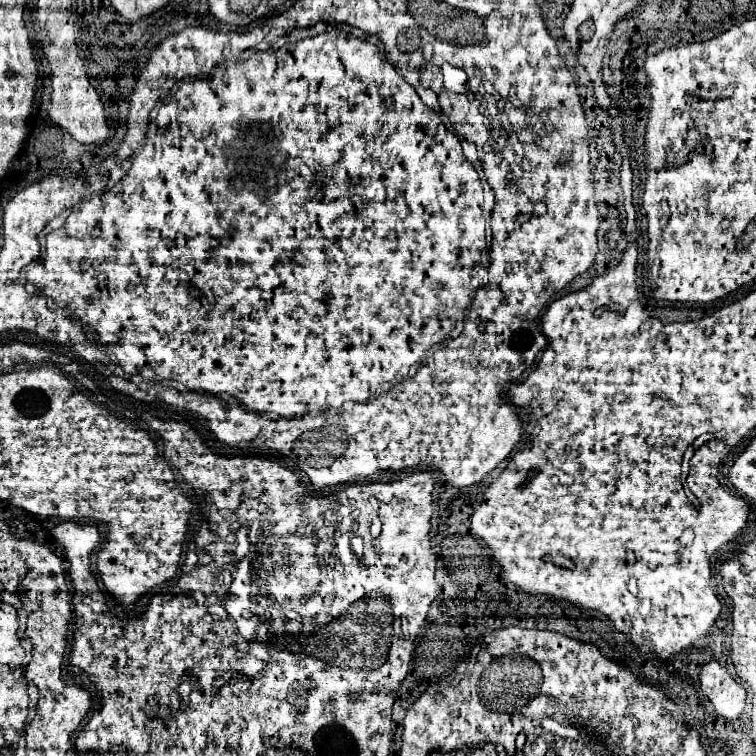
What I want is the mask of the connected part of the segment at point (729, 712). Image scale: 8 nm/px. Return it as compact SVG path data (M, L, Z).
M715 660L703 666L701 690L713 704L717 716L737 720L745 710L745 690Z

